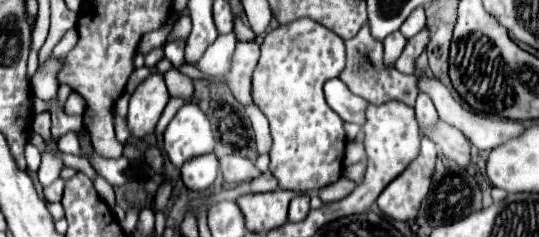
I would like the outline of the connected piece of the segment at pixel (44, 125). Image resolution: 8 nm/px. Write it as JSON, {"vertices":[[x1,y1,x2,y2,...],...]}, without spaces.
{"vertices":[[41,112,33,118,33,132,41,134,43,138,49,136,49,126,51,126,51,120,49,120,49,112]]}

